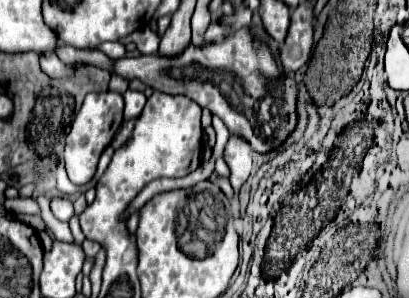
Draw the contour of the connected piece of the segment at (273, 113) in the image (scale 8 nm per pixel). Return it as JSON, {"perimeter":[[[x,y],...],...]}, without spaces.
{"perimeter":[[[248,28],[204,46],[188,44],[184,52],[172,58],[160,54],[120,58],[114,64],[114,72],[128,80],[140,78],[146,86],[164,94],[188,96],[200,108],[208,108],[218,116],[232,134],[248,140],[256,152],[278,148],[296,126],[298,86],[278,70],[274,52],[252,40]]]}

